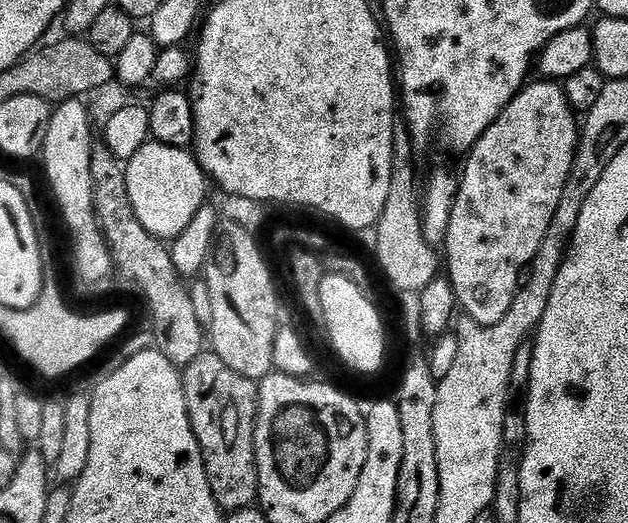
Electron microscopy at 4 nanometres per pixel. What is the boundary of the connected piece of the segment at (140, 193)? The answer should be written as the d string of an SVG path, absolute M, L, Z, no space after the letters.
M151 139L141 147L141 151L137 151L137 155L129 158L126 167L129 199L136 216L157 238L176 239L182 235L208 200L209 178L198 157L186 148Z

